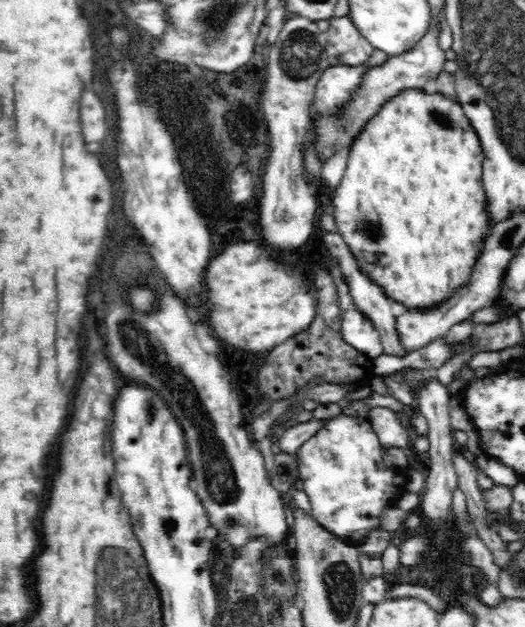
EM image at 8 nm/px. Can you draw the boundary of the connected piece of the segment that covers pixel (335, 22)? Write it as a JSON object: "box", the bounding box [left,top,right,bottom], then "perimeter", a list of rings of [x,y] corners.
{"box":[325,16,375,67],"perimeter":[[[349,16],[342,18],[330,19],[329,30],[325,33],[327,37],[327,44],[325,52],[328,54],[329,67],[336,67],[336,65],[345,64],[346,67],[362,66],[375,50],[368,41],[366,41],[361,33],[354,27]]]}

